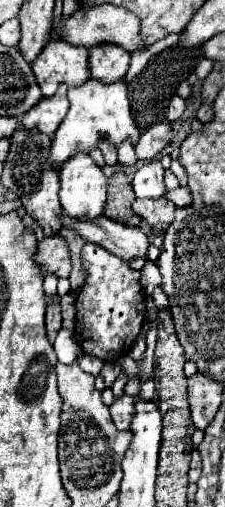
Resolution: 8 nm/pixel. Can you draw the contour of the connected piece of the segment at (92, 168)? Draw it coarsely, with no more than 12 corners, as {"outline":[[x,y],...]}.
{"outline":[[88,153],[60,167],[60,205],[102,215],[106,175]]}

